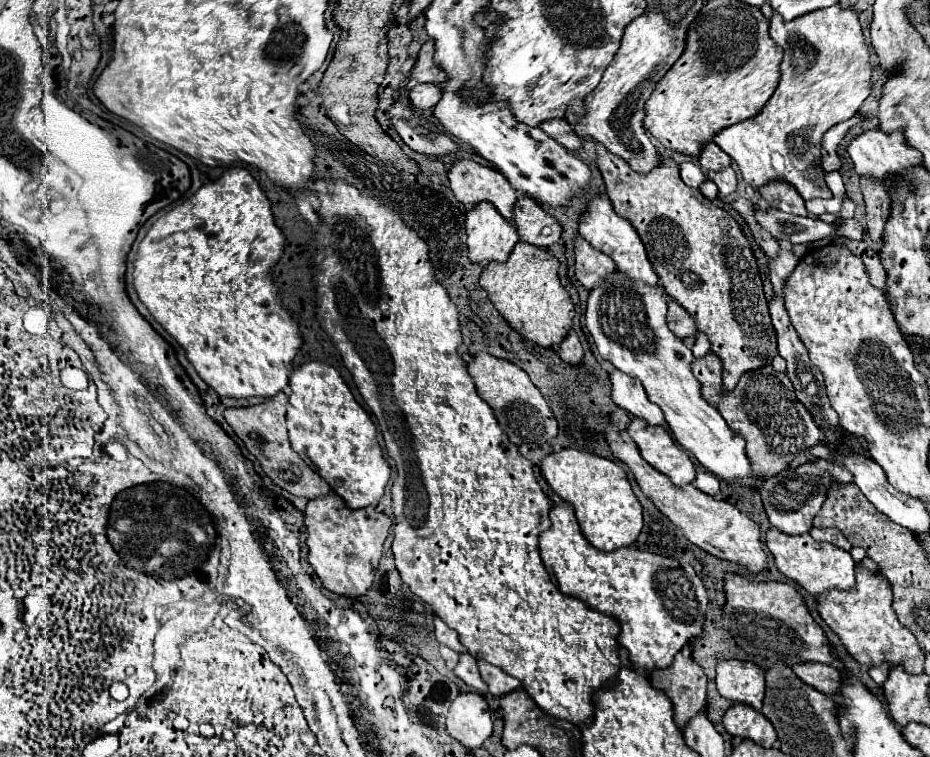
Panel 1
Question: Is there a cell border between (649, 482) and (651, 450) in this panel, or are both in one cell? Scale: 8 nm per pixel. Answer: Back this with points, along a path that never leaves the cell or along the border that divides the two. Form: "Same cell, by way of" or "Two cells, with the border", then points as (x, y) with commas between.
Two cells, with the border (632, 442), (637, 444), (641, 457), (651, 467), (657, 469), (659, 473), (667, 475), (675, 485), (693, 484)

